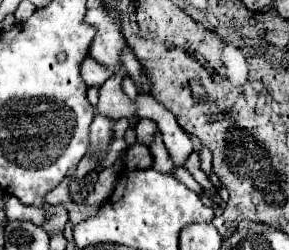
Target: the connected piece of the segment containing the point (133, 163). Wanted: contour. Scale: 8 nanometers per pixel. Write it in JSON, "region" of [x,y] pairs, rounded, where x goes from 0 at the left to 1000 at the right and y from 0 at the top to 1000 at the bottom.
{"region":[[[481,572],[481,604],[467,604],[467,596],[439,604],[433,628],[426,628],[426,660],[439,676],[509,676],[509,668],[529,668],[529,628],[522,628],[516,588]]]}

